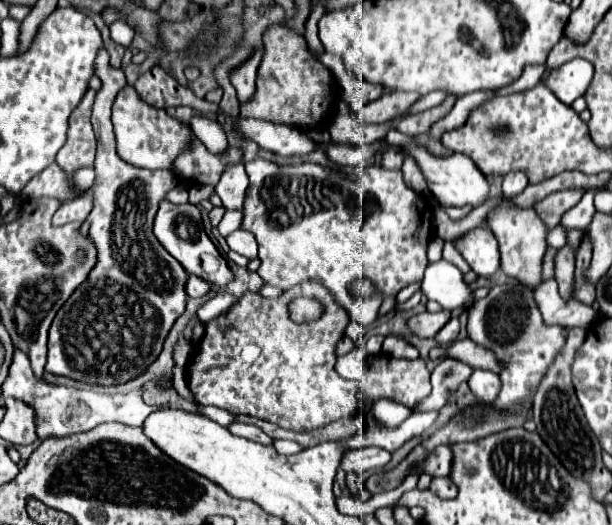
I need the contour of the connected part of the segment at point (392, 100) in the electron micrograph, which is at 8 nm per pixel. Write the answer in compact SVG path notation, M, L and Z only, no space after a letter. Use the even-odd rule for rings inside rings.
M387 93L379 97L379 101L371 101L365 105L361 113L355 113L359 123L371 125L371 123L387 123L407 111L411 103L421 98L417 93Z

